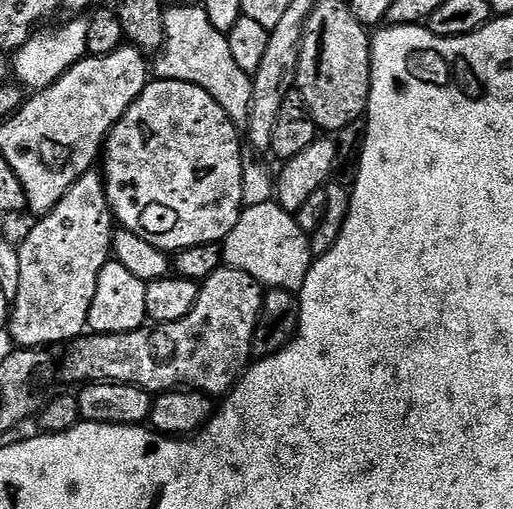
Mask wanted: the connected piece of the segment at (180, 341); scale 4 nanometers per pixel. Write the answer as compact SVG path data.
M220 268L201 282L196 303L184 319L127 333L83 335L69 342L62 357L62 377L77 383L119 381L140 387L151 395L185 387L221 399L252 364L254 332L263 296L263 286L252 275Z

